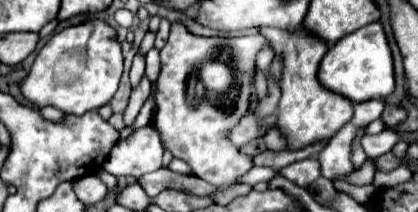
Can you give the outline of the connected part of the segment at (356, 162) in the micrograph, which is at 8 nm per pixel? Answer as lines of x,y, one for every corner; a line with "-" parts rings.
359,131
359,137
355,139
353,144
353,153
351,154
351,162
353,163
354,169
359,169
364,161
367,159
365,152
361,145
359,145
359,139
363,137
363,131

